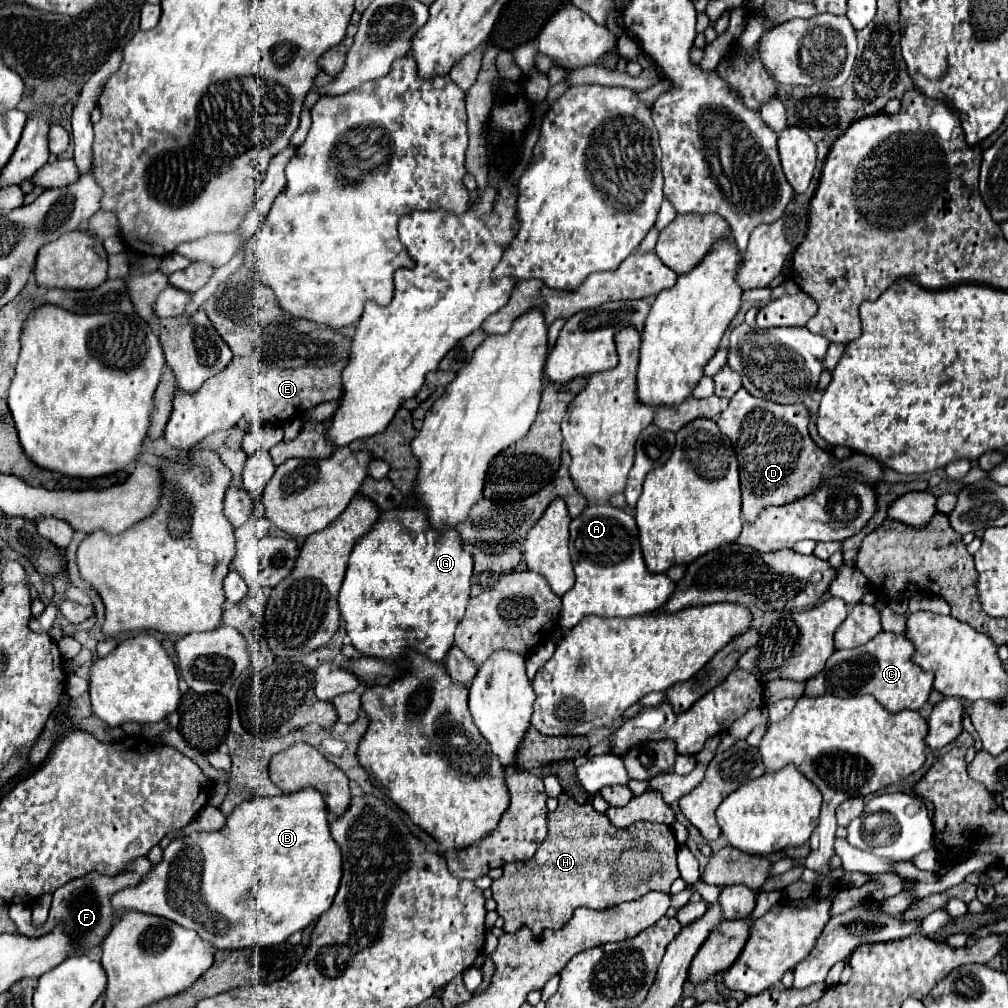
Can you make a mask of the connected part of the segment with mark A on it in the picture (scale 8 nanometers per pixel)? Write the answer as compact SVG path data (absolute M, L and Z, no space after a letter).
M590 503L576 519L572 519L570 555L576 583L562 597L560 625L564 629L576 627L588 615L632 617L654 613L674 591L674 583L666 573L654 575L646 569L634 515L612 507L610 503Z

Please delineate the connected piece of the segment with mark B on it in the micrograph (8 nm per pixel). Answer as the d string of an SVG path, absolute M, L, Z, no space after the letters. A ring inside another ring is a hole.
M304 789L302 793L294 793L294 795L258 797L258 799L246 801L230 813L230 817L226 819L226 827L222 831L216 831L216 833L190 833L184 839L172 841L164 849L164 859L162 859L162 863L156 865L156 869L152 871L152 877L142 879L144 883L140 883L138 887L130 887L130 891L118 891L118 895L114 895L114 907L122 909L122 911L132 909L132 911L142 911L142 913L166 917L166 919L170 919L170 921L186 927L186 929L194 929L204 941L210 941L216 949L272 947L276 943L284 943L292 933L306 929L312 921L316 921L322 913L326 913L330 909L330 905L336 897L336 891L338 891L340 877L342 877L342 859L340 859L338 845L334 843L334 839L330 835L328 813L326 813L326 805L322 801L322 795L318 795L318 791L314 791L314 789Z

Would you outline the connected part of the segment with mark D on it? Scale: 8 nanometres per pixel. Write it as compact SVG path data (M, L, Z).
M740 389L716 423L736 451L742 485L742 515L748 523L758 519L768 507L786 505L816 493L822 485L820 477L824 475L838 477L842 473L858 473L874 483L880 483L884 477L880 463L870 455L854 451L844 461L838 461L828 451L820 449L808 433L810 411L802 403L778 405L766 399L756 399L746 389Z

